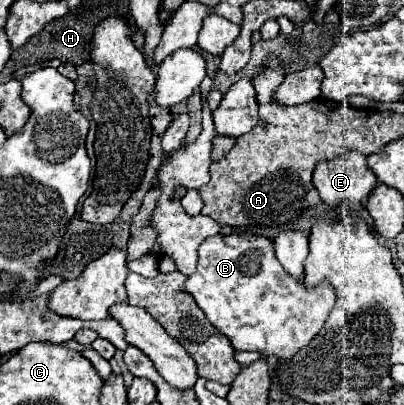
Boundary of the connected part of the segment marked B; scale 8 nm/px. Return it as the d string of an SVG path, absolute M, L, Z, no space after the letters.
M231 232L229 236L217 234L201 242L197 272L187 278L185 290L195 298L207 320L229 338L233 350L253 350L263 354L265 360L273 356L273 370L279 364L287 364L301 348L305 348L317 336L335 306L335 290L331 288L331 284L323 282L309 290L299 278L291 276L279 264L279 260L275 258L273 242L269 238L249 232Z

